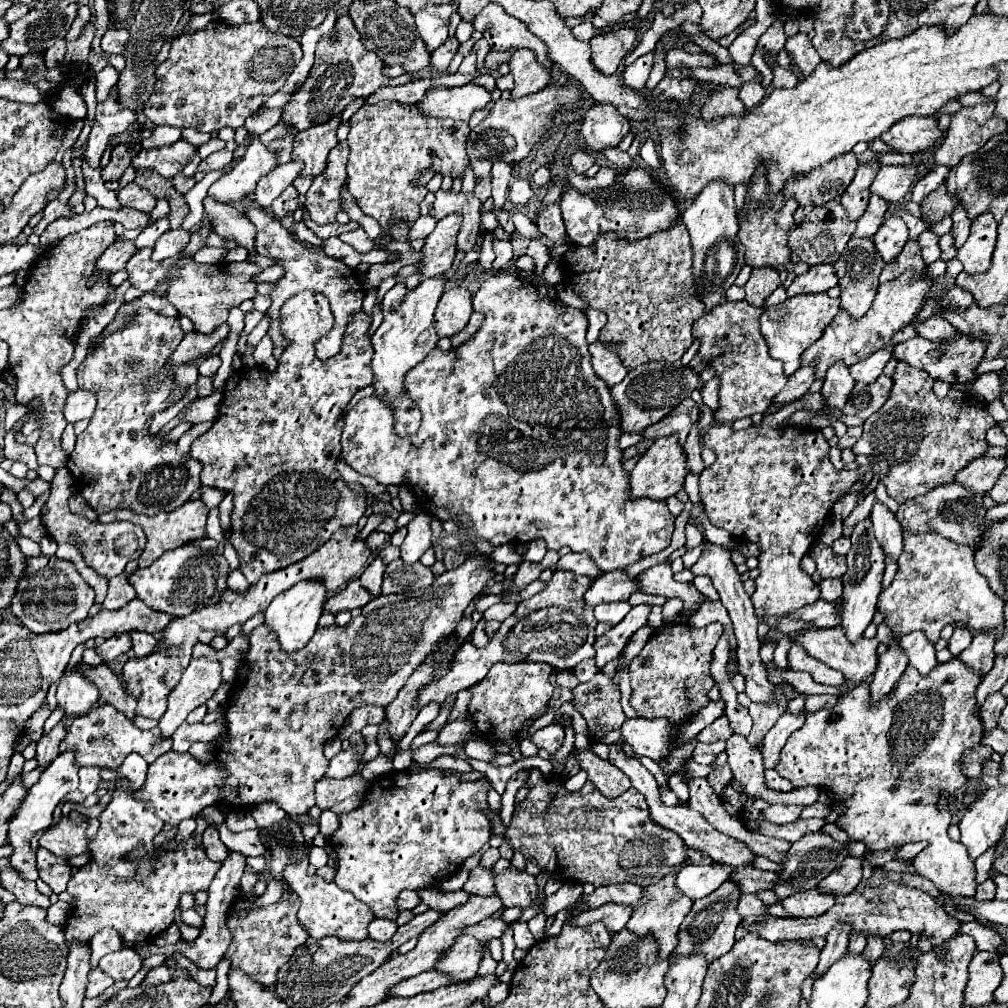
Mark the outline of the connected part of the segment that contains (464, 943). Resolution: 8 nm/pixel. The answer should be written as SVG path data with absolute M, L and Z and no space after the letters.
M462 935L456 941L456 945L448 951L448 955L442 961L438 961L436 971L450 973L460 981L470 981L476 977L478 965L486 949L488 949L488 943L480 943L472 935Z

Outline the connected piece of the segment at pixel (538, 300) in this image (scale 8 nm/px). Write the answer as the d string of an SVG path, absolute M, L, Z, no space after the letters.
M514 273L486 277L480 291L472 297L472 303L474 303L474 311L480 311L486 315L480 331L468 343L464 343L456 349L430 351L428 357L424 357L414 369L410 369L406 373L404 391L422 411L422 425L420 425L418 433L406 435L406 437L396 435L394 433L394 411L376 395L364 397L344 417L344 433L342 433L344 461L356 473L374 477L382 485L400 485L400 481L408 479L408 485L410 485L412 493L416 495L420 507L424 505L424 511L430 515L436 515L438 519L452 519L460 513L470 515L474 521L474 535L486 539L492 547L498 547L504 543L528 543L528 541L540 537L546 541L546 547L554 549L554 551L558 551L560 547L566 545L574 553L590 553L602 571L624 569L642 557L664 551L672 541L674 515L668 511L664 501L656 501L656 499L648 499L648 497L634 499L630 495L630 485L626 483L626 477L630 477L630 473L622 467L622 449L618 445L618 439L622 435L622 429L620 429L622 417L620 417L620 409L616 407L614 399L610 397L610 387L592 369L588 341L586 341L586 331L588 331L586 313L582 309L574 309L568 305L564 305L562 309L556 309L552 299L540 297L540 293L536 291L536 287L530 281L524 281Z

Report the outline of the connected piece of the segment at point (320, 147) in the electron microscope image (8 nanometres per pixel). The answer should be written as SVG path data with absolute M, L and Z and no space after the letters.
M342 113L334 115L326 123L310 127L310 129L298 133L298 137L294 137L294 157L292 159L304 161L302 175L316 177L318 173L322 173L322 169L326 169L328 153L338 143L336 129L340 125L340 119L342 119Z

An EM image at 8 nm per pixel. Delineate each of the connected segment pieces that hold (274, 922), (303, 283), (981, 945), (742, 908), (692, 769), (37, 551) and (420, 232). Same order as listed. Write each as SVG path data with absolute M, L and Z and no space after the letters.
M244 873L242 879L242 891L244 899L238 899L228 913L228 925L234 933L234 941L230 943L230 951L226 953L228 959L232 959L234 969L242 969L248 977L254 977L260 985L272 987L276 983L278 969L290 961L294 951L302 947L308 939L306 929L298 923L296 911L298 911L298 895L292 893L290 901L278 901L264 909L256 909L256 897L250 897L250 891L256 883L254 873Z
M256 207L256 209L248 209L248 211L244 211L244 213L246 213L246 217L250 217L250 221L252 221L254 227L256 227L256 239L254 239L256 253L278 259L278 261L280 261L278 265L282 265L282 267L286 269L286 275L284 275L280 281L274 283L276 287L274 287L274 291L272 291L272 295L270 295L270 297L272 297L272 307L268 309L268 315L272 317L272 323L270 323L268 335L272 337L274 345L282 345L282 347L285 348L289 344L288 339L280 333L280 309L282 309L282 305L284 305L290 297L294 297L294 295L298 295L298 293L302 293L302 291L306 291L306 289L310 289L310 291L320 291L320 293L326 295L328 301L330 301L332 315L334 315L334 327L332 327L322 339L318 339L314 347L316 347L316 357L318 357L318 359L328 359L328 357L332 357L334 353L338 353L338 349L340 349L340 345L342 345L342 337L344 337L346 321L350 319L350 313L356 313L356 311L362 309L364 291L362 291L362 279L360 279L360 275L354 273L354 271L352 271L348 265L344 265L342 261L328 257L322 249L318 249L318 247L306 249L306 247L302 247L300 243L296 243L296 241L292 239L292 235L280 225L280 221L276 221L268 211Z
M978 921L962 923L960 925L960 933L966 933L966 935L974 937L976 943L978 943L978 949L982 949L982 951L996 953L1002 947L1002 943L1004 943L1000 933L992 925L982 925Z
M742 895L742 903L738 905L738 913L742 913L742 917L768 915L766 903L758 895Z
M692 759L687 764L687 771L691 777L706 777L711 773L712 769L711 765L696 764Z
M16 537L16 542L18 543L22 553L26 557L35 557L41 554L41 548L40 545L31 539L28 539L26 537Z
M422 215L416 219L416 223L412 225L410 229L410 237L408 241L414 241L414 239L420 239L420 237L428 237L436 227L436 219L432 215Z

